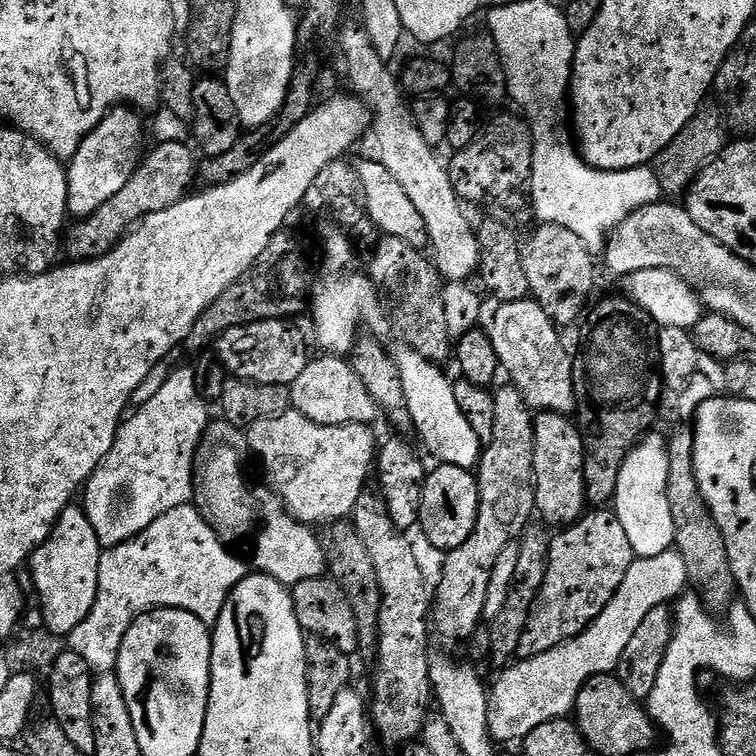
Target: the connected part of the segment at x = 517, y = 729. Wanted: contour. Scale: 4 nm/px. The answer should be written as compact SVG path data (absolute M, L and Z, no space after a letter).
M669 550L654 554L654 558L633 559L630 570L626 570L626 578L622 578L622 586L618 586L606 610L594 618L585 632L554 650L546 650L546 654L509 663L505 667L509 668L497 678L496 685L491 685L488 730L493 741L520 742L530 734L530 730L538 730L538 726L546 722L567 717L575 709L576 699L585 682L595 676L615 673L622 650L626 650L634 630L642 626L646 614L655 608L671 605L685 595L688 587L686 562L682 562L679 552Z

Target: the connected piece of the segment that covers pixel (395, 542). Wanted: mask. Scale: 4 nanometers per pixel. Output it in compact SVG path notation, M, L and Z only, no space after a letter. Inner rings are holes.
M365 490L356 503L356 510L350 522L358 530L358 538L362 538L362 546L366 546L366 554L370 554L370 562L374 562L374 574L378 574L378 586L382 590L382 610L376 635L376 681L372 684L372 700L370 696L370 720L374 732L388 744L408 744L424 731L424 722L430 715L428 703L434 700L432 686L432 666L428 656L428 632L430 636L430 580L424 577L424 568L407 540L405 533L394 526L388 514L388 507L375 491Z

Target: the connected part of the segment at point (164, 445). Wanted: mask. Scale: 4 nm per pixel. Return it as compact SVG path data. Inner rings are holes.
M191 367L180 368L167 373L158 394L121 423L110 454L106 454L82 489L82 507L90 526L94 526L101 549L134 539L156 518L193 499L196 450L210 423L207 407L196 385L195 371Z

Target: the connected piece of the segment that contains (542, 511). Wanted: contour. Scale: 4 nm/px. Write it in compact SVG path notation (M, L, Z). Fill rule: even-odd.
M540 412L532 421L534 426L534 478L536 479L536 512L548 524L567 526L576 523L586 512L584 495L584 438L579 427L568 421L563 412Z

